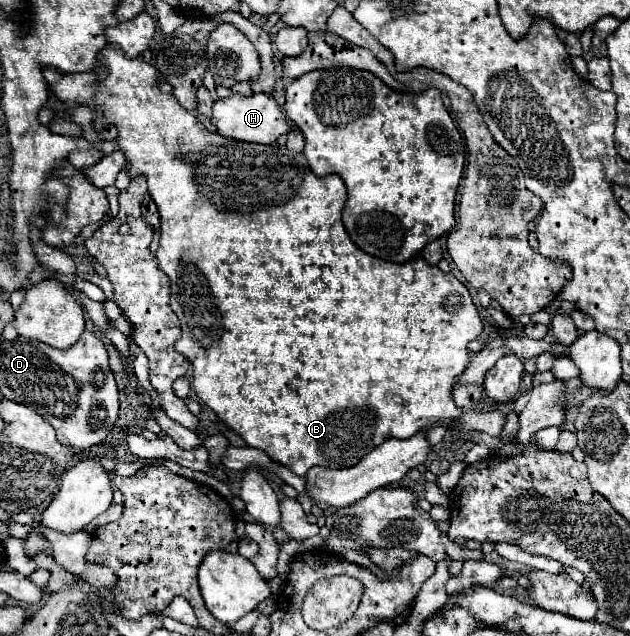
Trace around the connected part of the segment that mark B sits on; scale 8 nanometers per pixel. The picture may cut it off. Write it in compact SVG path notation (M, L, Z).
M107 43L107 45L103 47L103 51L99 53L99 67L107 69L107 77L105 77L105 79L99 79L99 73L97 73L97 71L95 71L95 73L93 73L93 71L89 71L89 73L61 73L61 71L57 71L55 67L43 67L43 77L47 79L47 83L49 83L51 91L53 91L53 95L57 95L57 99L59 99L59 101L63 101L63 103L67 103L67 105L87 105L87 107L91 107L91 109L95 111L95 119L93 119L95 131L103 131L103 129L107 129L109 125L115 125L115 127L117 127L117 131L119 131L119 135L117 135L117 139L115 139L115 147L117 147L119 151L123 151L123 153L125 153L125 157L127 157L127 165L125 165L125 169L129 171L131 179L141 177L141 175L147 179L149 195L153 197L153 201L155 201L155 205L157 205L157 211L159 211L159 217L161 217L161 229L159 229L161 239L159 239L159 249L157 249L155 257L157 257L157 265L159 265L159 269L161 269L161 271L169 277L169 281L171 281L171 309L173 309L173 311L175 311L175 315L179 317L179 321L181 321L181 331L183 331L181 339L177 341L177 349L179 349L179 353L183 353L185 357L191 357L191 365L193 365L193 391L195 391L195 395L197 395L197 397L199 397L199 399L201 399L209 409L213 409L213 411L215 411L215 415L217 415L225 425L229 425L233 431L237 431L237 433L245 439L245 443L247 443L249 447L255 447L255 449L265 451L265 453L269 455L269 459L271 459L271 461L277 461L279 465L285 465L287 469L291 469L291 471L293 471L293 473L297 473L297 475L307 473L307 471L309 471L311 467L315 467L315 465L329 467L329 469L345 469L345 467L353 467L353 465L357 465L357 463L359 463L359 461L361 461L369 451L373 451L377 445L381 445L381 443L383 443L385 439L389 439L389 437L411 437L411 435L415 435L417 431L421 431L421 429L427 429L427 427L435 425L437 421L453 419L453 421L457 422L460 427L461 438L446 452L446 458L450 460L449 471L447 471L445 475L439 475L439 489L441 489L445 495L449 495L449 493L451 493L451 489L453 489L453 485L457 483L457 479L461 477L461 473L463 473L463 469L465 469L465 465L463 465L461 461L455 460L455 453L459 442L464 440L465 434L472 430L483 432L493 437L498 437L501 429L503 429L506 417L499 410L490 412L470 410L470 412L466 413L459 410L452 399L452 389L455 383L455 377L461 375L461 373L463 373L463 369L469 365L467 343L469 343L469 341L473 341L473 339L477 339L477 337L483 333L483 321L481 321L481 317L479 317L477 307L473 305L473 299L471 299L471 295L469 295L469 291L467 291L465 283L461 283L455 275L451 275L451 273L443 273L439 267L429 265L423 257L415 257L411 263L407 261L407 263L403 263L403 265L395 265L395 263L379 261L377 257L371 257L371 255L363 253L355 243L351 243L351 239L347 237L347 231L345 231L345 227L343 227L343 223L341 223L341 211L343 211L343 205L345 205L347 200L347 190L345 183L343 183L343 179L339 179L337 175L327 175L325 179L323 179L323 177L317 177L315 173L311 173L311 171L309 171L309 165L307 165L305 155L303 155L303 153L291 153L287 147L277 147L277 145L269 145L269 147L267 147L267 145L251 145L251 143L241 143L241 141L225 141L225 137L219 137L219 133L209 133L209 131L199 123L199 119L197 119L191 111L187 111L187 109L179 107L177 99L175 99L171 93L161 93L161 91L157 89L157 85L159 85L159 83L157 83L157 79L159 79L159 71L157 71L151 63L145 63L145 61L141 61L141 59L127 59L121 47Z

